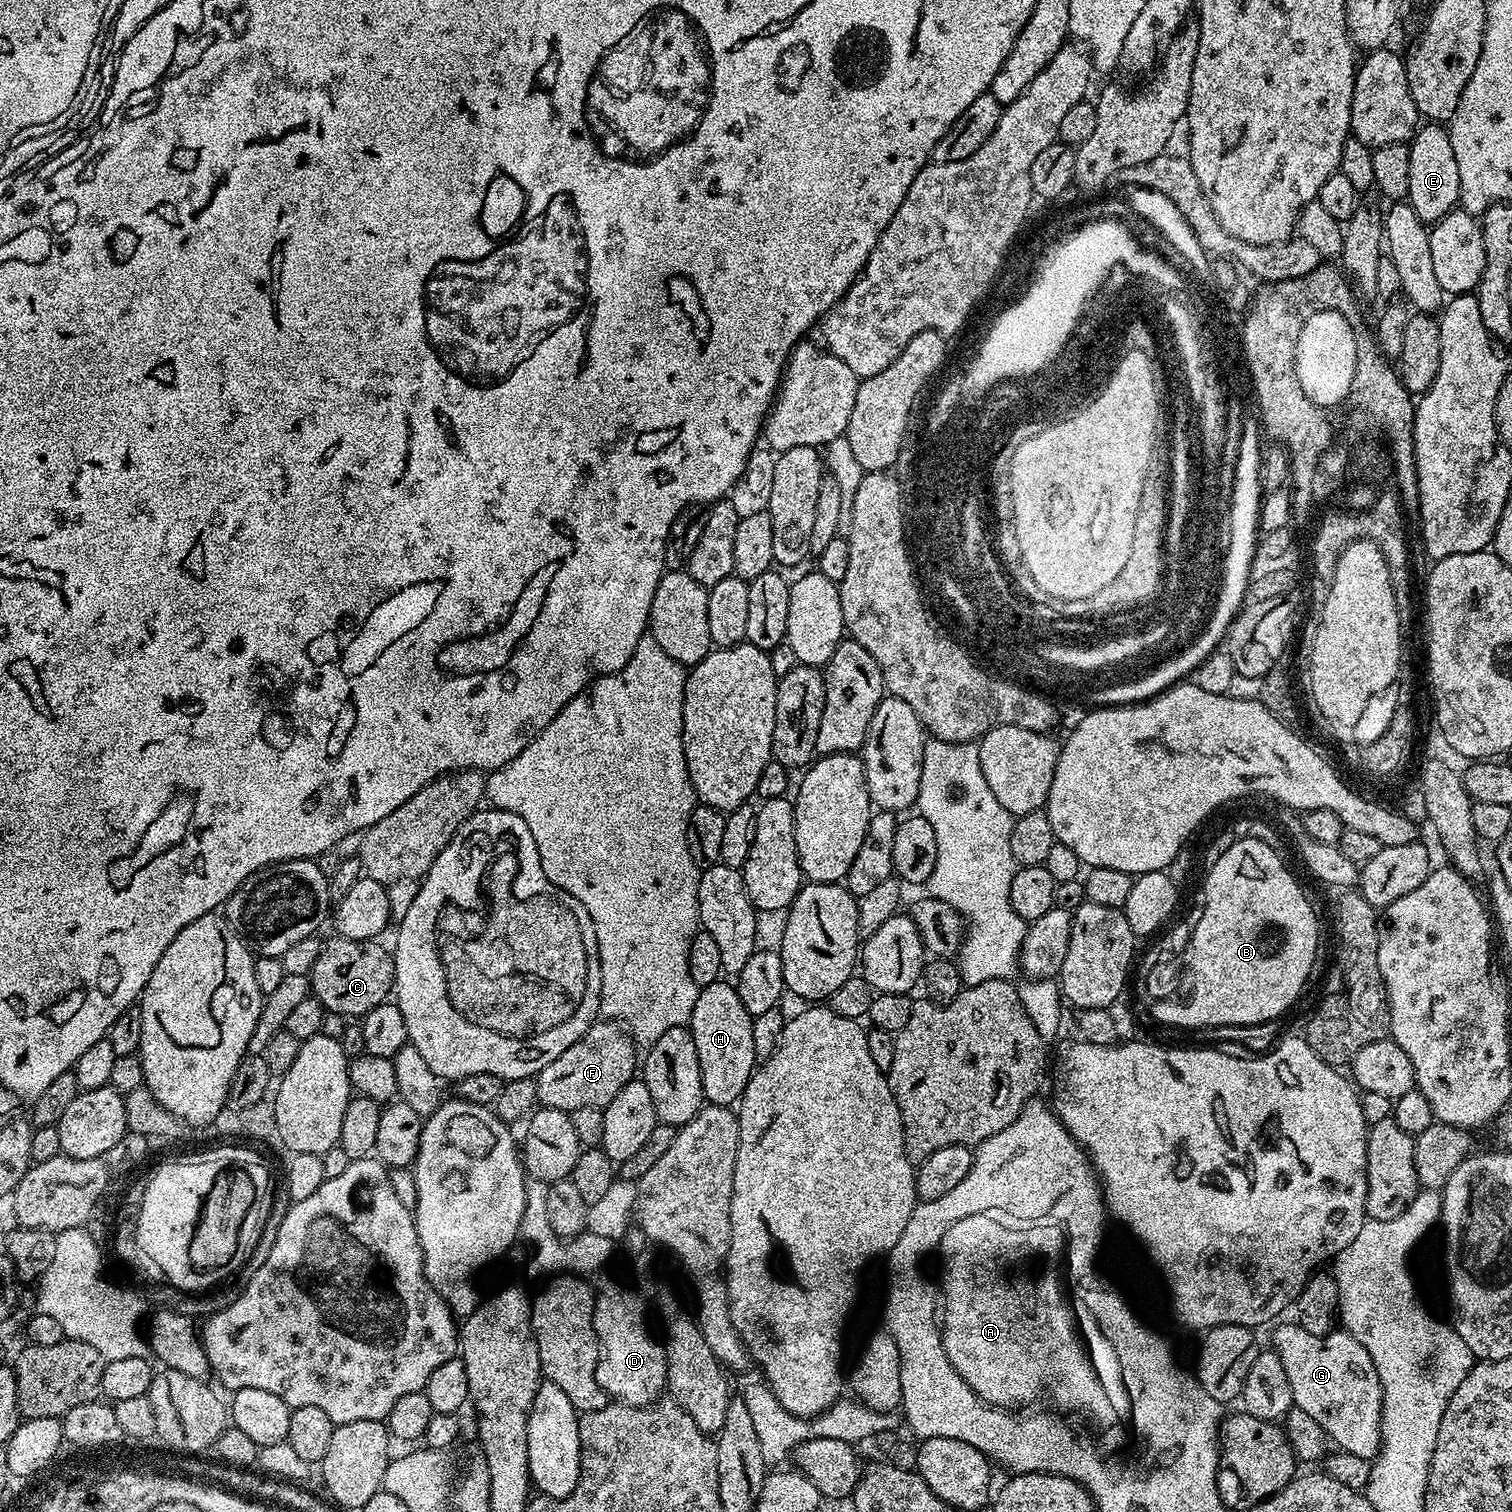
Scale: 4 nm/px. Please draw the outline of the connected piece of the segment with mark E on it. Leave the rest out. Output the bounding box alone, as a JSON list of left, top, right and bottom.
[1406,123,1460,226]

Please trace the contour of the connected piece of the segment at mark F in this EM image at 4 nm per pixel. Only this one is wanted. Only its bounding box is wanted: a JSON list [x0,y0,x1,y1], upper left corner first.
[534,1018,638,1114]

